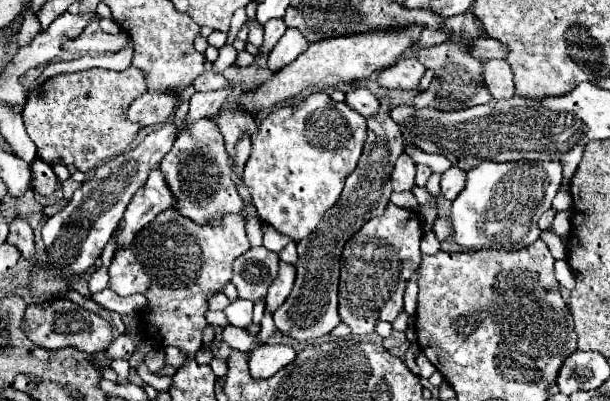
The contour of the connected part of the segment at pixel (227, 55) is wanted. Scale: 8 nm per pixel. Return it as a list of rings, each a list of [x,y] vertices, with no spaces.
[[[225,44],[219,52],[221,52],[219,58],[211,64],[211,70],[217,72],[217,74],[221,74],[225,68],[229,68],[235,62],[235,56],[237,56],[237,52],[235,52],[235,48],[231,44]]]

